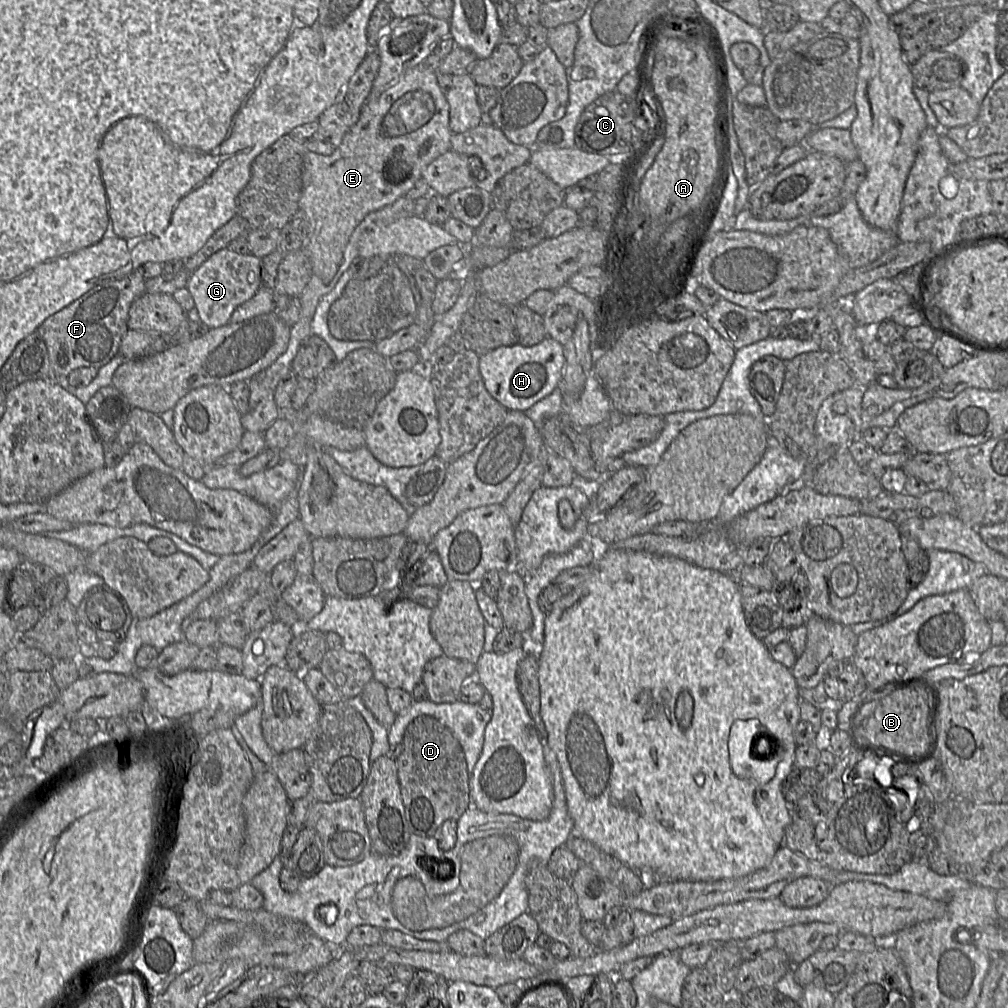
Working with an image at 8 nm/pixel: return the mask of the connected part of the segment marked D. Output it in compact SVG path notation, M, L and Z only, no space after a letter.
M420 715L407 726L403 751L396 759L400 793L411 834L431 837L446 820L456 820L471 804L464 750L438 718Z

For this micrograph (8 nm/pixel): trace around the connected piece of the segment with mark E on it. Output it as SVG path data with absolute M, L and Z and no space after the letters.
M419 64L404 71L399 80L377 98L367 99L357 123L331 155L307 151L304 156L299 209L304 211L308 220L308 235L302 250L311 262L312 275L317 275L325 284L330 283L358 224L370 212L404 197L422 178L423 170L436 158L451 150L452 135L449 127L449 104L438 84L436 71L425 64Z

